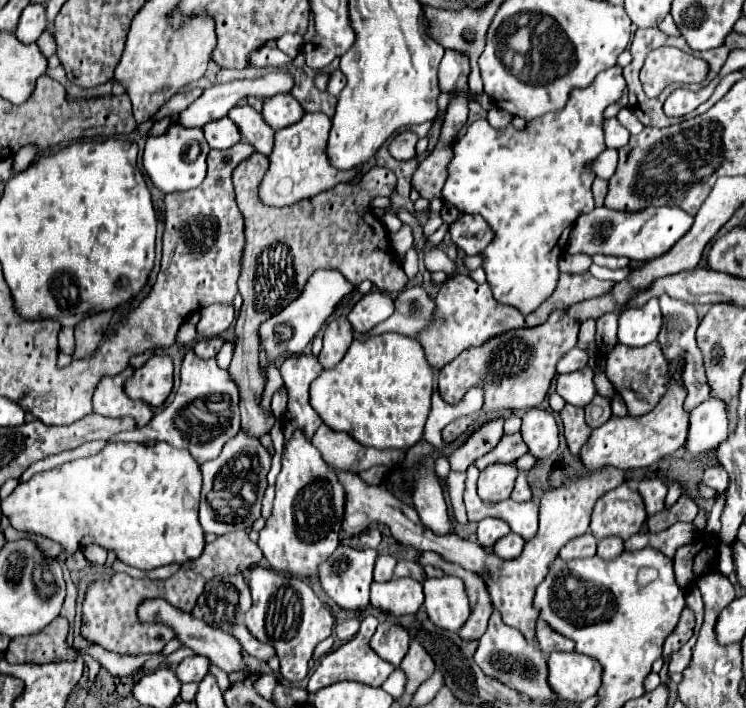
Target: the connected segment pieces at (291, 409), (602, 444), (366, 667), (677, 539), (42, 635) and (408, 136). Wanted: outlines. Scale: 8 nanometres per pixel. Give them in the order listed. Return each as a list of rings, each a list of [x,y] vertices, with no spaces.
[[[289,354],[283,364],[279,366],[279,372],[285,380],[285,388],[289,394],[287,400],[287,412],[283,414],[283,434],[285,442],[289,442],[289,436],[293,432],[301,430],[307,438],[313,436],[313,432],[321,426],[319,414],[309,404],[309,386],[311,382],[321,374],[321,366],[313,354]]]
[[[669,372],[669,392],[661,398],[661,402],[645,416],[639,418],[611,418],[601,428],[593,430],[589,440],[583,444],[579,458],[585,470],[595,472],[607,466],[613,466],[617,470],[635,470],[651,466],[653,462],[671,456],[679,450],[679,446],[685,444],[687,428],[689,428],[689,414],[683,412],[683,400],[685,400],[685,386],[677,386],[671,380]]]
[[[365,616],[365,618],[361,620],[359,632],[357,632],[349,642],[345,642],[343,646],[339,646],[337,650],[329,652],[327,656],[323,656],[323,658],[319,660],[315,672],[313,672],[311,678],[309,678],[307,690],[309,690],[309,692],[317,692],[317,690],[321,690],[321,688],[325,688],[325,686],[329,686],[329,684],[341,682],[341,680],[355,680],[355,682],[363,682],[363,684],[367,684],[367,686],[379,688],[379,686],[387,680],[387,676],[395,670],[395,666],[389,664],[389,662],[385,662],[383,658],[379,658],[379,656],[373,652],[373,648],[369,646],[369,640],[371,640],[377,624],[379,624],[379,622],[377,622],[375,616]]]
[[[677,522],[667,530],[658,534],[635,534],[629,542],[625,542],[625,550],[641,550],[651,546],[666,556],[673,558],[681,546],[693,544],[695,540],[695,526],[691,522]]]
[[[59,616],[35,636],[13,638],[5,652],[5,660],[15,664],[57,664],[77,660],[79,654],[67,644],[67,634],[69,620]]]
[[[401,132],[399,136],[393,138],[393,142],[389,144],[389,152],[395,160],[411,160],[417,156],[415,146],[417,146],[419,136],[415,132]]]

